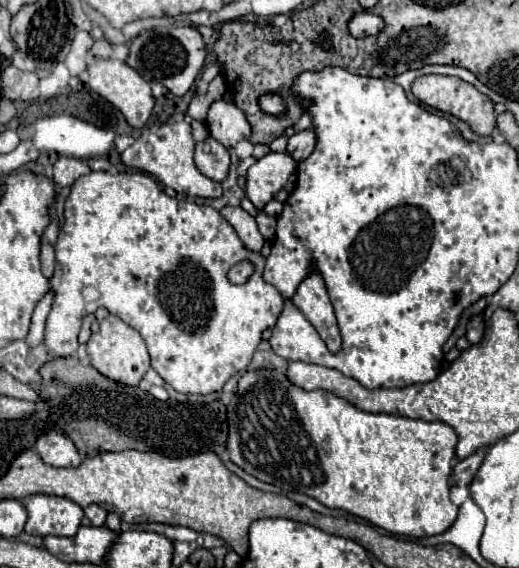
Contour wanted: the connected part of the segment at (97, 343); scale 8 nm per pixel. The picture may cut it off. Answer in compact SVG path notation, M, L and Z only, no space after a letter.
M108 315L100 323L100 331L92 333L92 337L88 341L88 355L90 355L90 363L96 371L100 371L108 379L118 381L128 387L136 387L142 381L144 373L151 367L146 343L140 337L140 333L114 315Z

